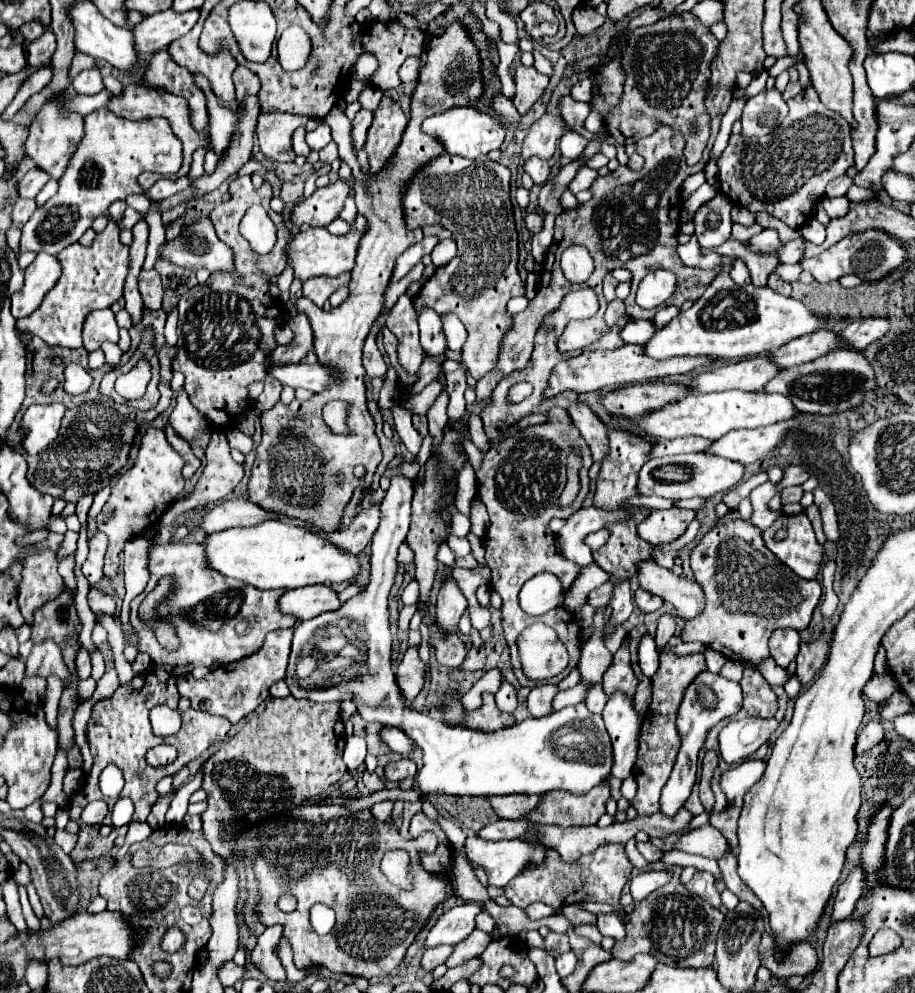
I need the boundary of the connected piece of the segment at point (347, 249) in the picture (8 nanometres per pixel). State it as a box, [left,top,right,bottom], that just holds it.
[285,227,361,281]

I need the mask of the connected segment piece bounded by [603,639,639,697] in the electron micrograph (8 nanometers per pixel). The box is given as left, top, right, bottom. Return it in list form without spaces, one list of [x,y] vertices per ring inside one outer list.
[[[627,639],[623,641],[623,645],[619,647],[619,651],[613,657],[611,667],[607,669],[607,673],[603,675],[603,689],[607,695],[611,695],[615,689],[621,689],[623,693],[627,693],[629,697],[633,697],[635,687],[637,687],[637,677],[631,669],[631,653],[629,653],[629,643]]]

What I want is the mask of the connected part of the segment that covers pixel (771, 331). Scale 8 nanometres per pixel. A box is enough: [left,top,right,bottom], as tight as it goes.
[643,234,825,359]

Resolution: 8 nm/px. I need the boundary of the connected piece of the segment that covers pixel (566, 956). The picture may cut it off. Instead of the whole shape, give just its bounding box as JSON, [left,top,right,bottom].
[555,951,577,977]

